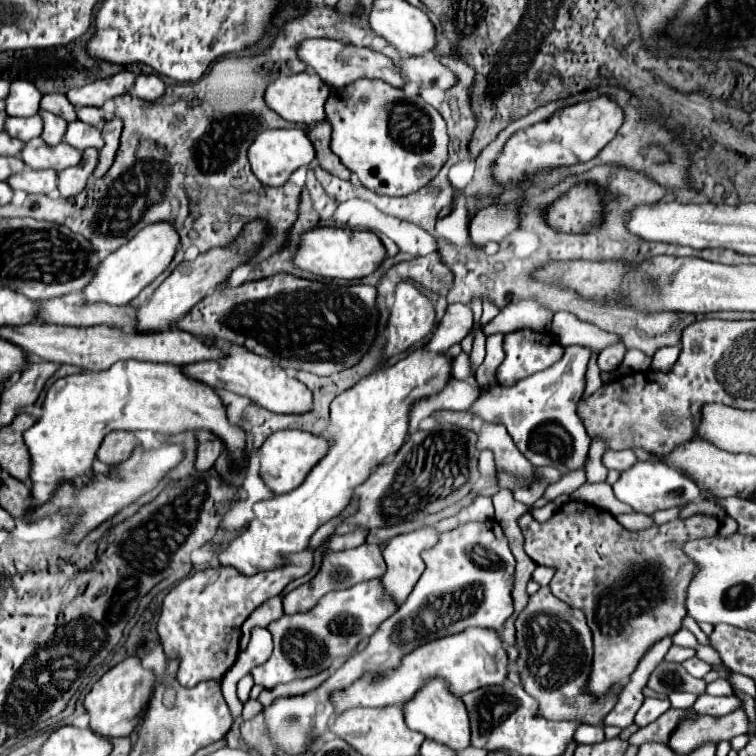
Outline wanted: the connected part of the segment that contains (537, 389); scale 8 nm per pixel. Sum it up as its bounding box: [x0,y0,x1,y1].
[468,347,592,473]

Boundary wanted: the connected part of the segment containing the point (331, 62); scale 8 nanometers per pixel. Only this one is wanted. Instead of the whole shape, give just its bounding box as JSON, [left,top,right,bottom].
[296,39,402,87]

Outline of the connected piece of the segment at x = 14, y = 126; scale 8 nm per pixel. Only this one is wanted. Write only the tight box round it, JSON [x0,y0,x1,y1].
[4,115,42,143]

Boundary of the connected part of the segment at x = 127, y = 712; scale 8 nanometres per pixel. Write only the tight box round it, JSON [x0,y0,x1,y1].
[84,657,156,739]

